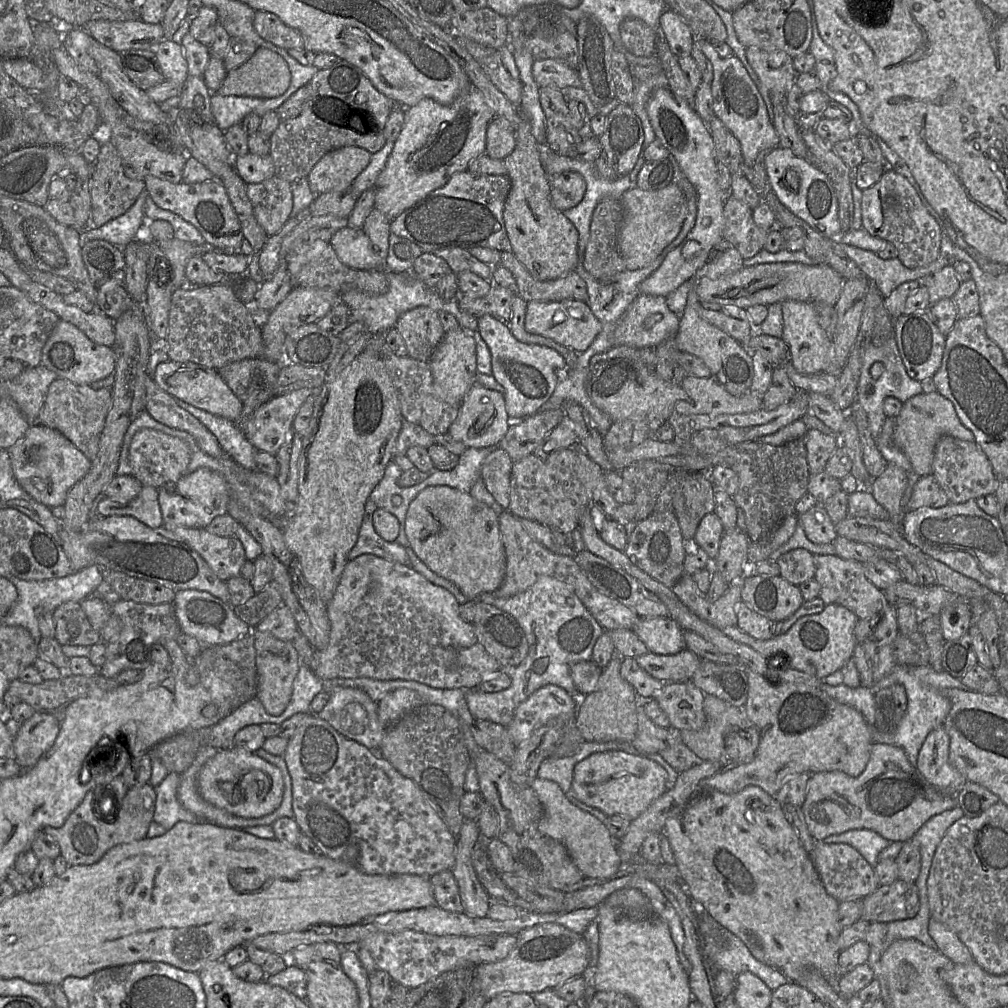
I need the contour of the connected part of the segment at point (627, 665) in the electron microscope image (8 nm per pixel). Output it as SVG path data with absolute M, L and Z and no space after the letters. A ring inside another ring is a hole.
M623 657L620 673L641 699L653 699L664 685L642 669L633 657Z

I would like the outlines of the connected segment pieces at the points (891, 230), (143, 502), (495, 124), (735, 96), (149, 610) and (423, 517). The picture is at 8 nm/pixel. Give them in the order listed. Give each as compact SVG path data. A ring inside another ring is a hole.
M886 167L880 179L862 191L862 228L872 236L892 243L904 266L916 269L935 261L940 253L941 230L935 218L923 205L908 179Z
M142 486L140 493L127 503L119 503L104 497L97 505L99 517L131 516L146 526L156 529L163 526L163 519L158 501L158 489Z
M494 116L486 131L485 153L493 159L504 159L515 148L515 129L503 117Z
M695 38L698 47L710 60L713 66L711 91L713 108L716 117L731 131L740 143L744 164L753 167L759 152L779 146L779 136L768 116L765 102L746 68L735 56L720 56L709 40Z
M121 599L111 605L111 612L112 615L120 619L122 629L116 640L106 644L105 662L98 669L98 674L106 678L116 678L120 672L129 669L143 671L152 664L150 650L153 645L159 644L166 639L176 640L177 636L182 633L176 618L173 603L151 605Z
M445 485L424 488L409 504L405 533L409 546L418 558L431 571L456 585L469 600L477 599L483 593L493 593L502 585L506 572L506 556L500 533L499 515L470 493Z

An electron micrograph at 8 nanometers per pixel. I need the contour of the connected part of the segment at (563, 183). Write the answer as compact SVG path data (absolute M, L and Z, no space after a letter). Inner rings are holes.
M573 171L549 178L549 184L551 201L561 212L578 205L586 191L585 180L579 173Z

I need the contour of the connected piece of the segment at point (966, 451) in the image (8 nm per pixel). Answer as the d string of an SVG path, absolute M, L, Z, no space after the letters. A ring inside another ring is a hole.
M947 435L942 436L936 443L932 474L946 492L951 504L961 504L995 494L998 487L998 477L993 466L976 442L964 441Z

